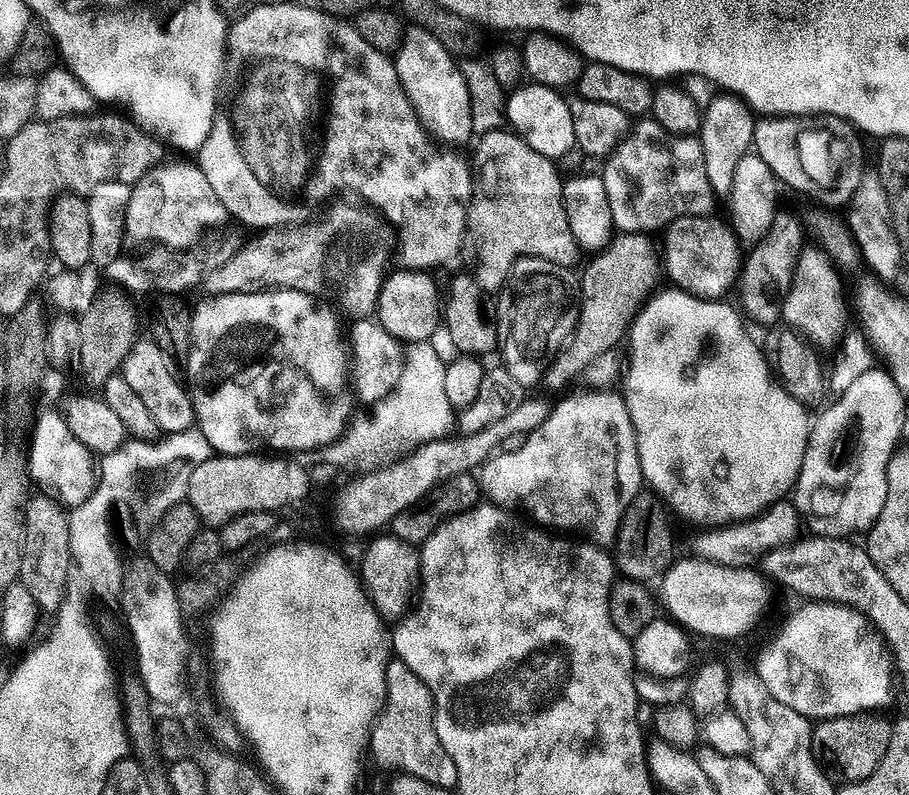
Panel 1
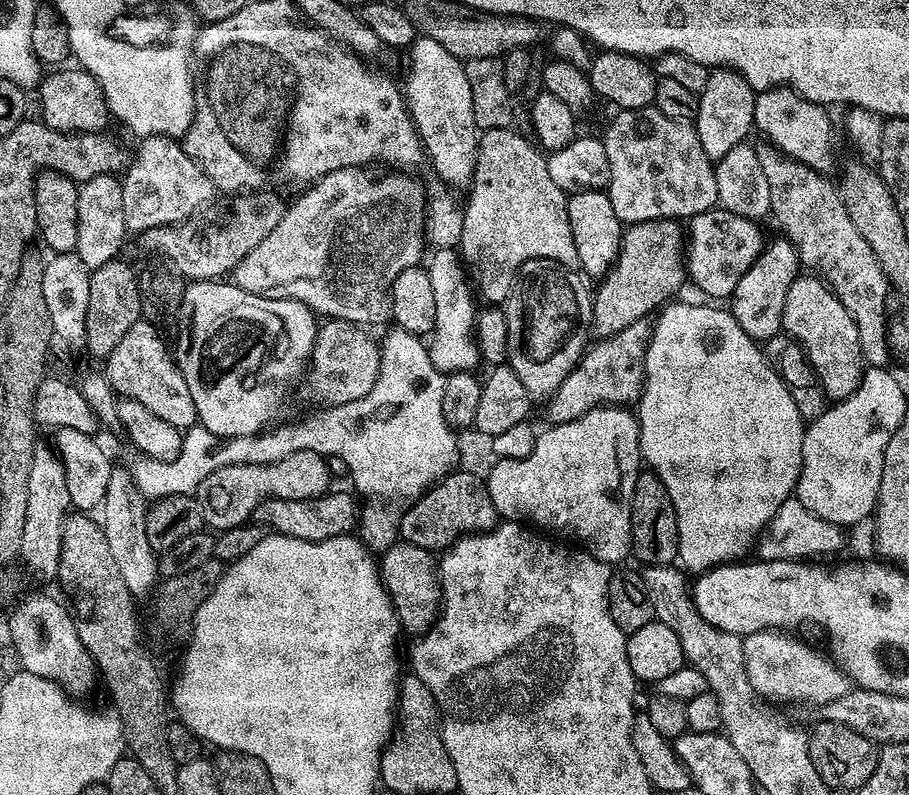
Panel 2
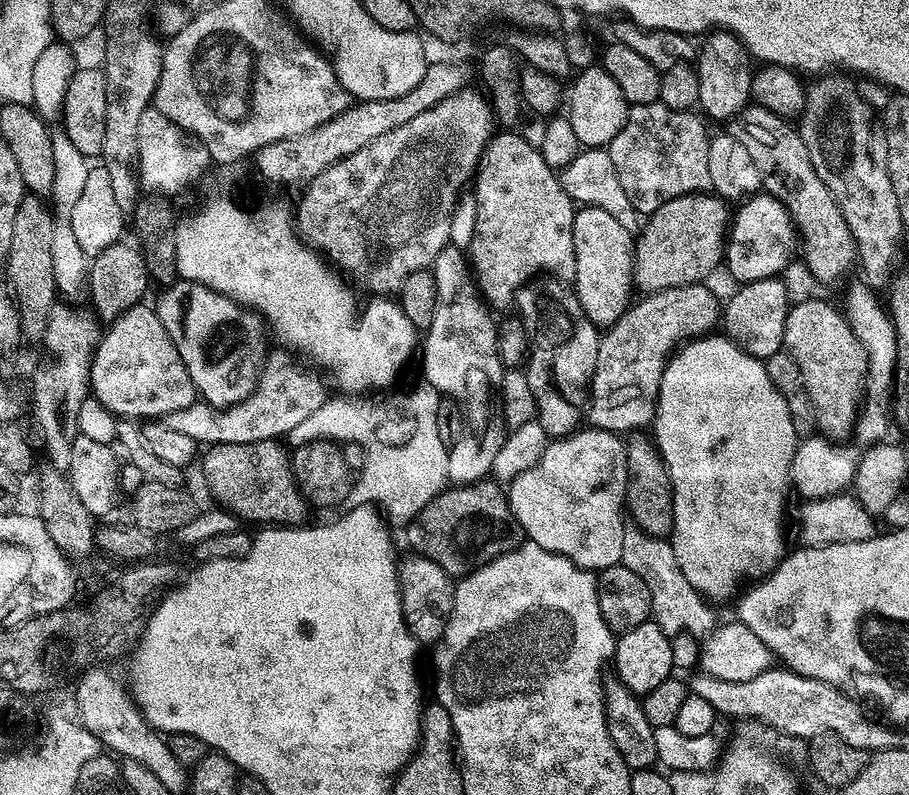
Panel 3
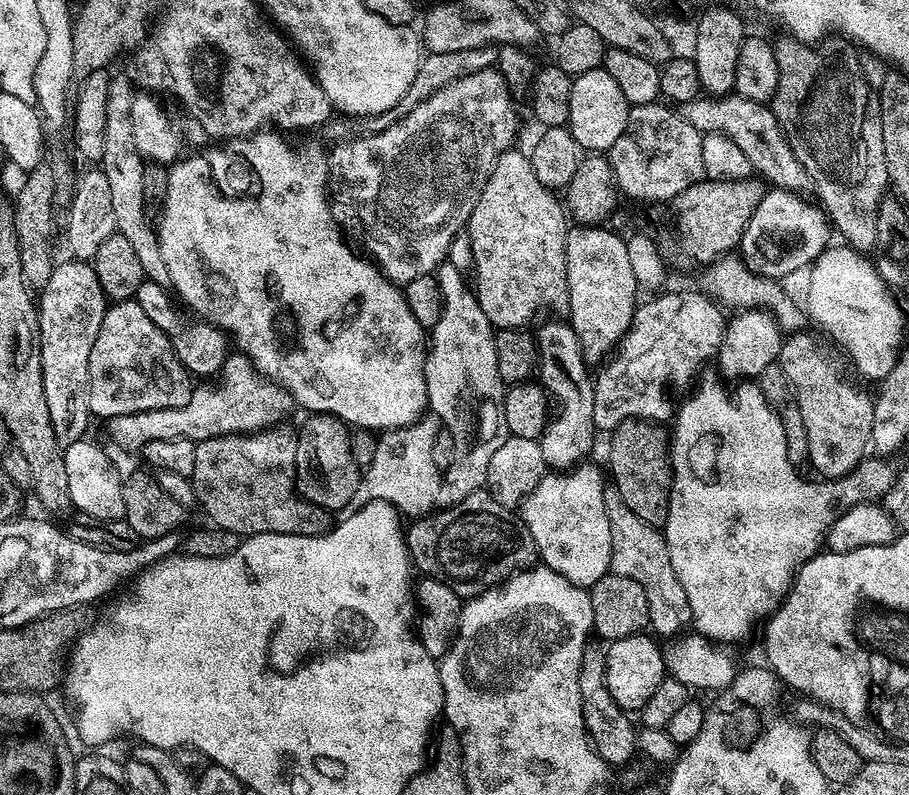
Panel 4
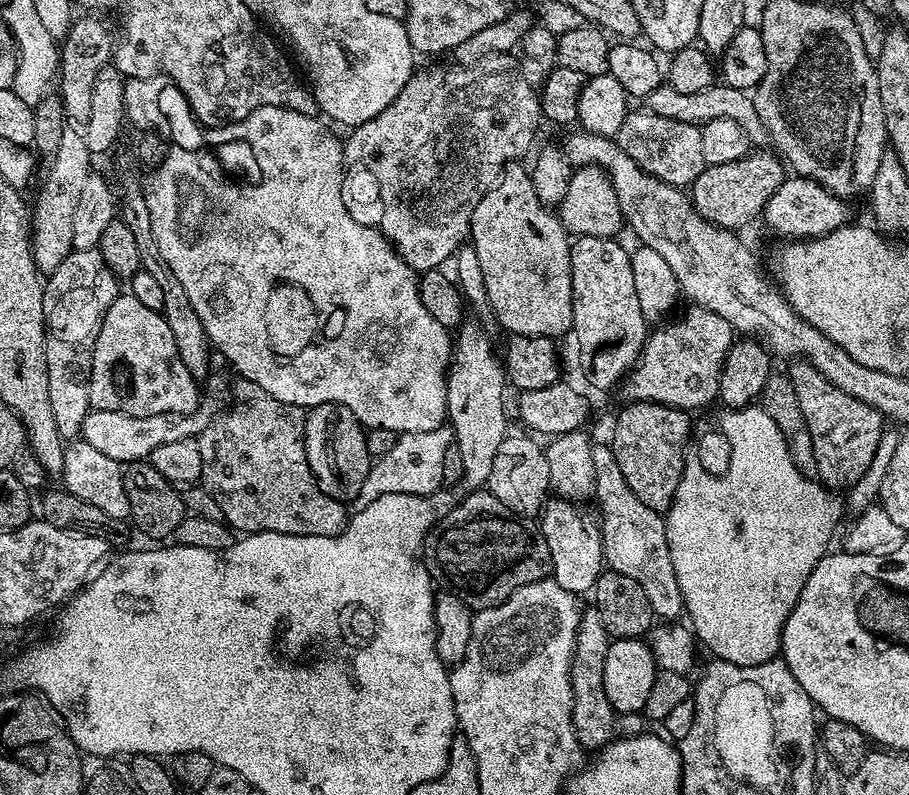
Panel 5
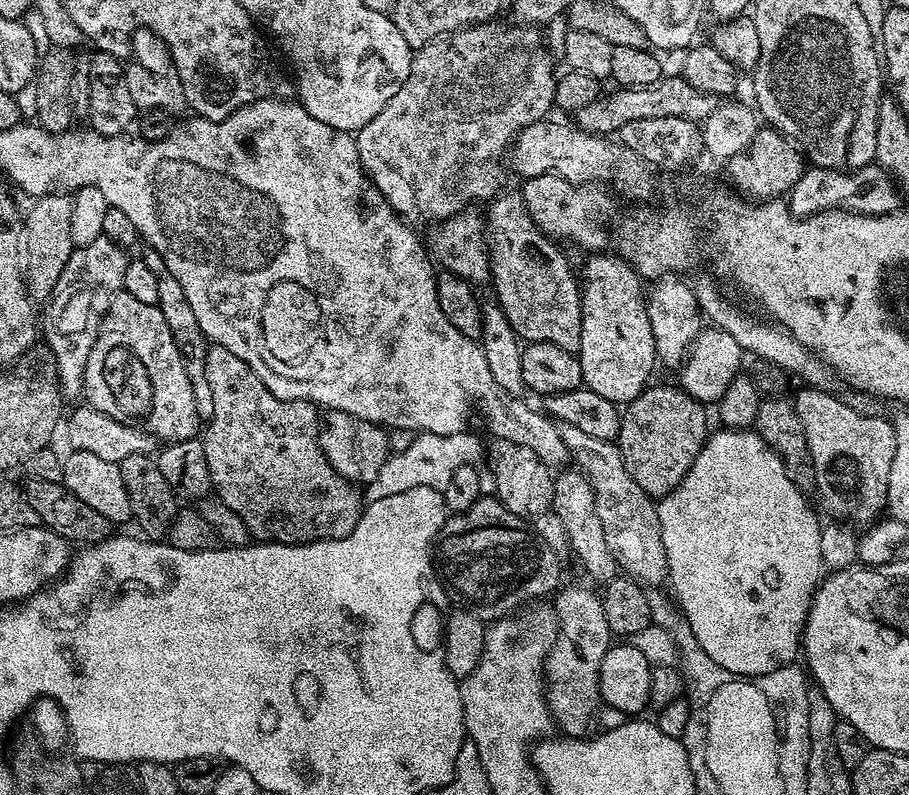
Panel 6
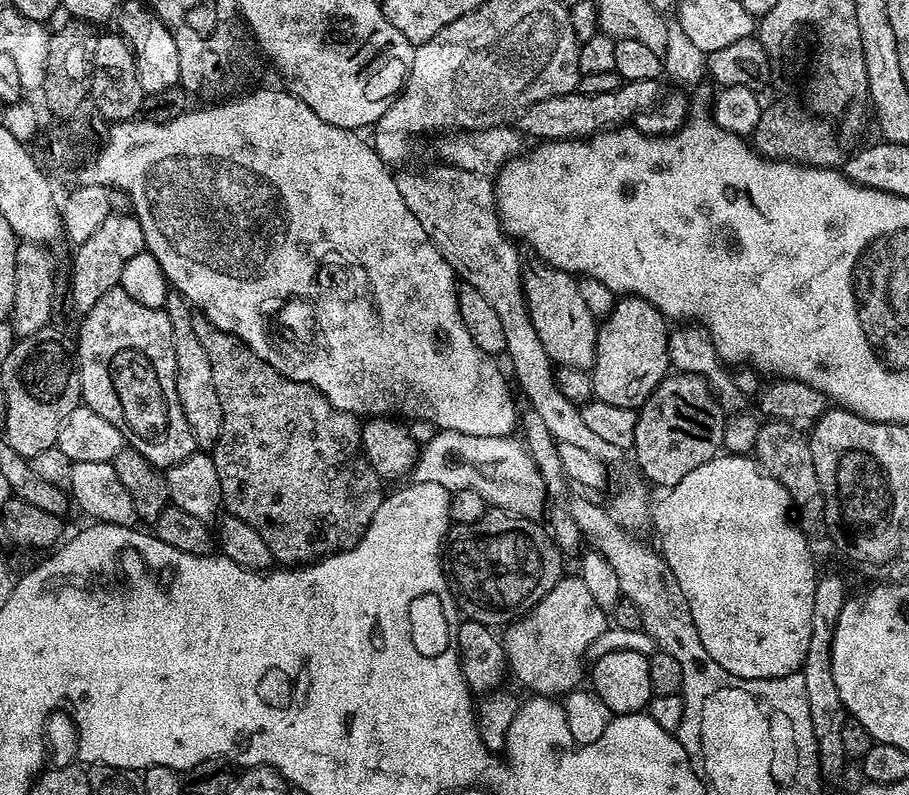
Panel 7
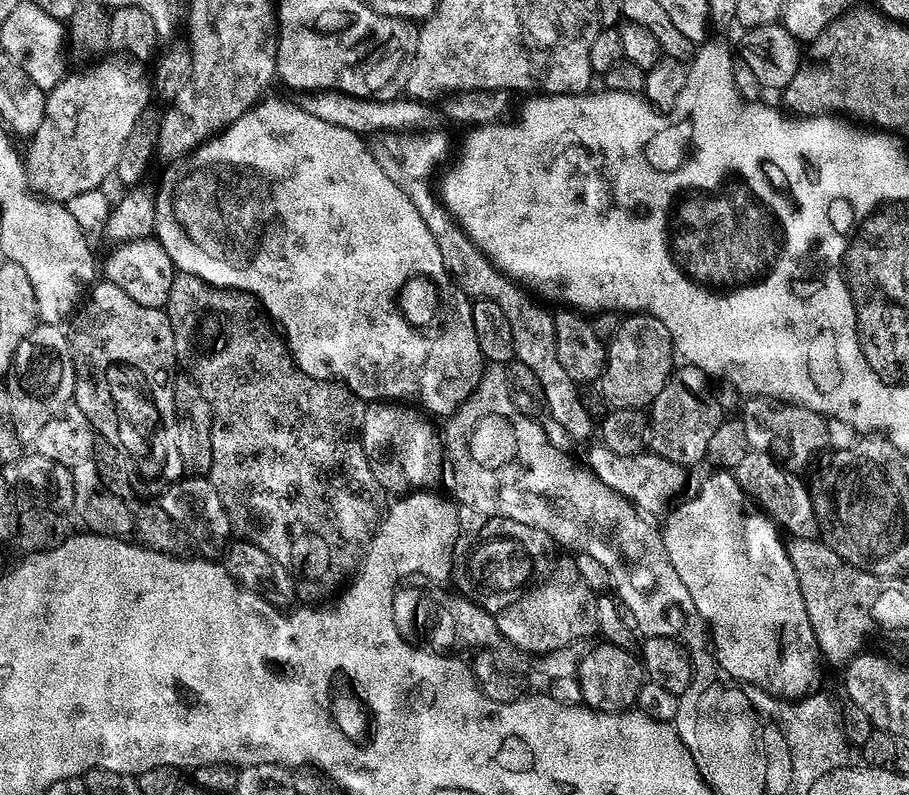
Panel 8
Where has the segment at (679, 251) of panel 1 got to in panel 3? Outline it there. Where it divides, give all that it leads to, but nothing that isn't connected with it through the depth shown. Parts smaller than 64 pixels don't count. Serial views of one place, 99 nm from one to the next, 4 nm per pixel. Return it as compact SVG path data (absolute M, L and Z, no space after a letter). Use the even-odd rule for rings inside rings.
M757 194L749 196L735 209L734 215L730 220L730 227L726 232L726 243L722 248L722 264L733 281L737 285L749 284L755 280L761 280L764 277L779 275L780 271L792 260L792 251L795 253L798 248L798 237L796 235L796 226L793 224L790 214L773 196L767 194Z

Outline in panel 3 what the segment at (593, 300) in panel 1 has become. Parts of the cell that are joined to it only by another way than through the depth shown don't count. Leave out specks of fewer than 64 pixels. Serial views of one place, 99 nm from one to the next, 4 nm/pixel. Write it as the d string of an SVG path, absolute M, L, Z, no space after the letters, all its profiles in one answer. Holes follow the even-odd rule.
M693 194L691 196L679 196L674 198L670 202L666 202L662 206L658 206L658 210L654 210L643 221L643 227L640 229L638 235L634 240L634 251L632 253L632 283L637 289L641 288L641 293L651 294L654 292L661 292L667 288L673 288L674 286L686 286L687 284L698 284L707 281L708 275L717 267L718 269L722 264L722 245L726 240L726 229L730 224L730 208L721 197L715 194Z

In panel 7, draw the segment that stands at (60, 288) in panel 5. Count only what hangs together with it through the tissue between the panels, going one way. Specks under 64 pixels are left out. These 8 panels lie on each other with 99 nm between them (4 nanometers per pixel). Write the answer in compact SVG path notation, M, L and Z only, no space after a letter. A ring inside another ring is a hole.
M114 213L86 238L86 242L75 245L72 256L72 273L68 276L68 296L80 314L88 312L106 294L106 290L117 287L122 278L122 269L134 254L145 251L142 226L136 221L135 215L123 216Z

